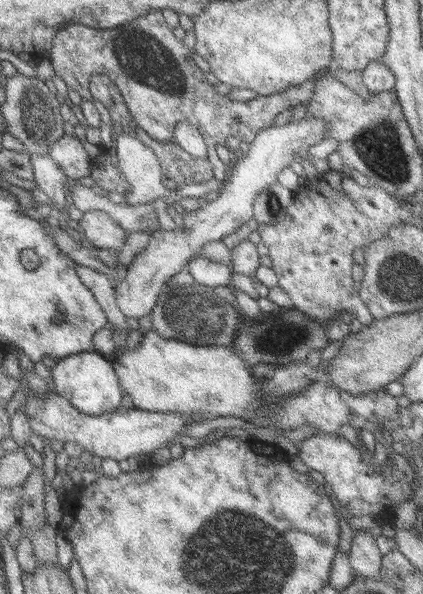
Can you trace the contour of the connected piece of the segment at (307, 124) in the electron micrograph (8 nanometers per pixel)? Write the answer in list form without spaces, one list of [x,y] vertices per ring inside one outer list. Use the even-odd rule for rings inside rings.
[[[306,116],[298,122],[286,123],[281,127],[272,125],[268,128],[260,129],[254,135],[254,138],[249,143],[249,149],[245,153],[237,153],[232,156],[226,178],[217,190],[217,198],[210,201],[202,199],[197,209],[188,211],[188,213],[182,215],[182,225],[180,228],[175,227],[171,231],[158,229],[149,233],[146,248],[144,248],[143,252],[139,252],[133,258],[132,262],[126,266],[126,275],[113,288],[114,302],[125,318],[135,318],[138,320],[142,316],[150,314],[151,308],[154,306],[160,291],[163,290],[162,285],[174,276],[174,274],[182,270],[182,266],[199,254],[200,246],[206,244],[206,242],[210,242],[210,240],[220,241],[222,236],[228,236],[228,234],[234,232],[241,224],[247,223],[252,218],[253,202],[256,194],[277,182],[276,175],[278,172],[282,168],[290,166],[291,160],[297,159],[297,154],[300,150],[308,152],[308,147],[317,143],[324,136],[326,136],[326,126],[321,121],[310,119]]]

